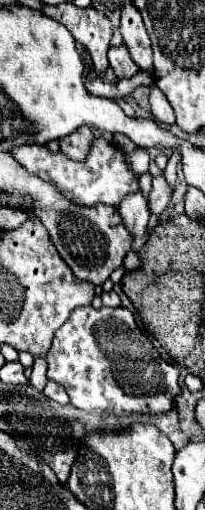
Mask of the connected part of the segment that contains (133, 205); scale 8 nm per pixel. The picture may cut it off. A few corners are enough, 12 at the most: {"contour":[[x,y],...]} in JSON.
{"contour":[[141,191],[117,207],[133,237],[133,251],[147,241],[149,207]]}

